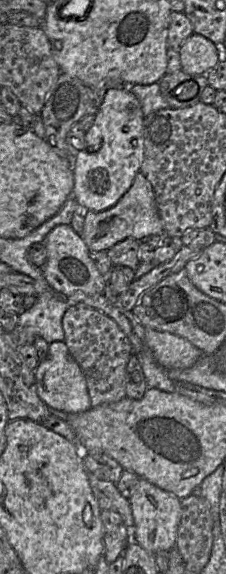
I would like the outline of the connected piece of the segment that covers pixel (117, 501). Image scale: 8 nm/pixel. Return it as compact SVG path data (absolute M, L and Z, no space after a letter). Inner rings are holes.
M88 473L88 479L93 494L102 510L113 510L123 518L123 524L132 530L134 518L129 499L122 496L113 482L104 481L93 473Z

